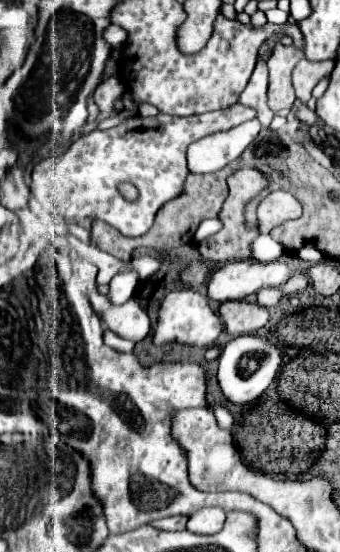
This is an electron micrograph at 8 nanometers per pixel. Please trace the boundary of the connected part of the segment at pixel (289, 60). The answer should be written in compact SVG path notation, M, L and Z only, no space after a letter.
M276 43L274 51L268 59L268 105L274 111L290 109L294 105L294 87L292 87L292 71L298 61L304 59L304 51L294 45Z

